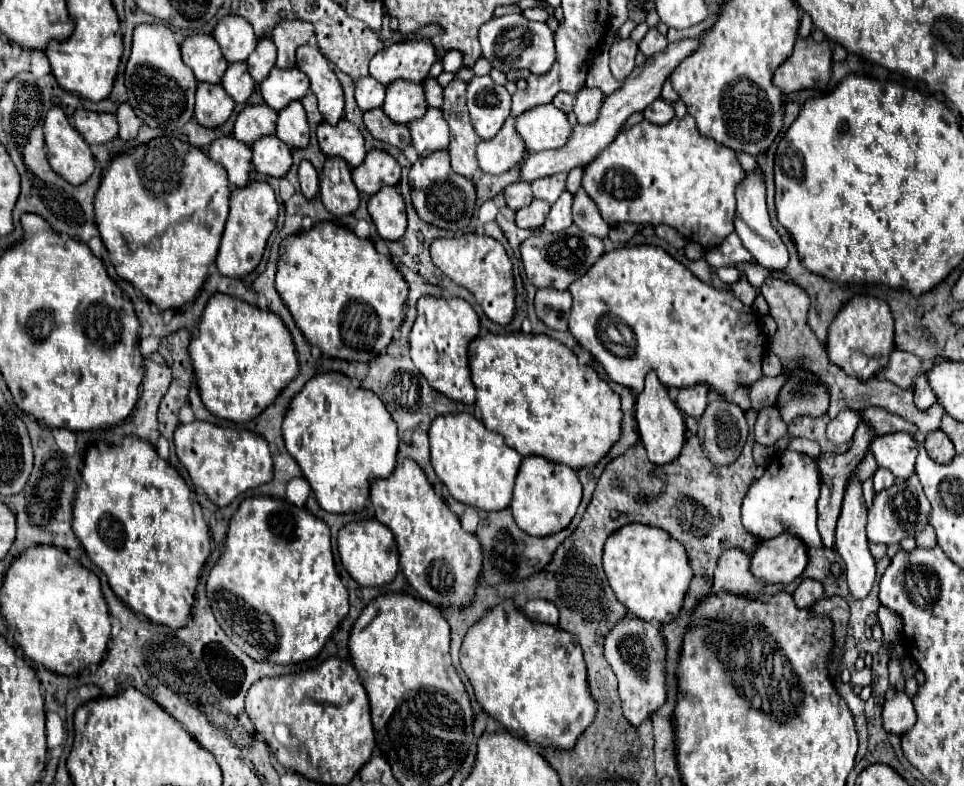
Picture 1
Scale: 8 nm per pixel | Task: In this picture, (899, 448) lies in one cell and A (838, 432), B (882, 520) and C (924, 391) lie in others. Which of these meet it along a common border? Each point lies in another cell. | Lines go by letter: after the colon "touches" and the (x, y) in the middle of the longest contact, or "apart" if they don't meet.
A: apart
B: touches (906, 479)
C: apart

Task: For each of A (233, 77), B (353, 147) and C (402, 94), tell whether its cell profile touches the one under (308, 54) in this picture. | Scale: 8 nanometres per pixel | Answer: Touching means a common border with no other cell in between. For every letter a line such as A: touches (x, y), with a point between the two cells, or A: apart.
A: apart
B: touches (331, 123)
C: apart

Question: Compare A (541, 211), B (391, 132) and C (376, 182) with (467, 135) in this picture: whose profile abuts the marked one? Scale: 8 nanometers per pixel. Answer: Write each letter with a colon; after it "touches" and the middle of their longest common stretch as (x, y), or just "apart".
A: apart
B: apart
C: apart

